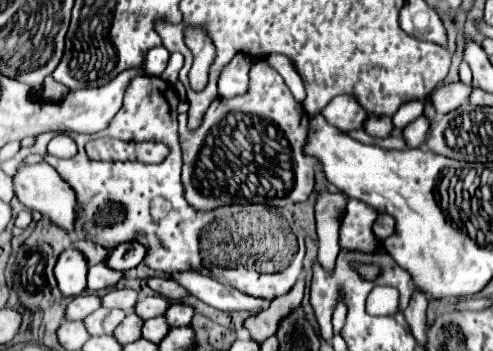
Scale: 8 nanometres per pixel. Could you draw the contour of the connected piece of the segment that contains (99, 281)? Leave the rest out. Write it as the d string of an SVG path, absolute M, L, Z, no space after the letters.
M104 263L94 265L88 269L88 289L90 291L104 291L114 289L114 285L120 281L122 273L108 269Z

